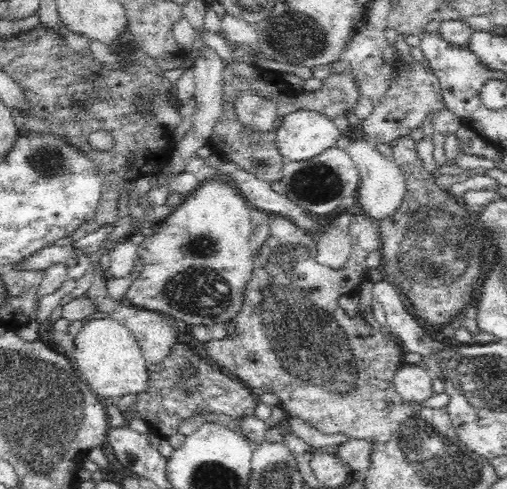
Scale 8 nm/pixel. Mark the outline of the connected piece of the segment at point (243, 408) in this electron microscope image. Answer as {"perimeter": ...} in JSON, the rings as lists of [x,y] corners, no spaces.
{"perimeter":[[[176,342],[172,345],[170,354],[158,364],[149,363],[148,369],[148,388],[136,396],[136,402],[126,408],[126,411],[132,409],[136,413],[136,418],[145,420],[150,426],[151,432],[158,432],[165,438],[178,432],[178,426],[182,420],[202,414],[205,412],[216,412],[216,414],[226,414],[241,422],[241,418],[254,415],[254,409],[258,404],[258,397],[252,393],[242,381],[232,377],[230,374],[222,371],[210,360],[202,358],[191,350],[185,343]]]}

